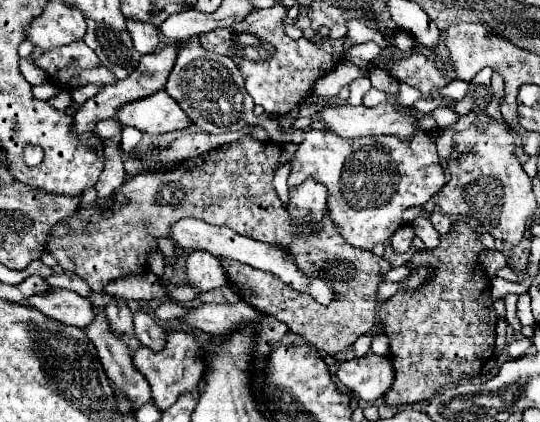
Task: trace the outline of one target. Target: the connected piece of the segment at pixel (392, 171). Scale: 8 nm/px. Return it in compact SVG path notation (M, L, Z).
M311 129L305 133L305 141L297 147L295 155L289 159L289 187L297 187L305 179L313 177L327 187L327 207L329 219L335 223L339 235L357 249L373 249L377 243L387 243L401 223L401 213L409 207L423 207L433 195L437 195L447 183L441 159L437 155L435 143L429 133L417 131L409 141L399 141L395 137L363 137L363 139L339 139L331 131Z

